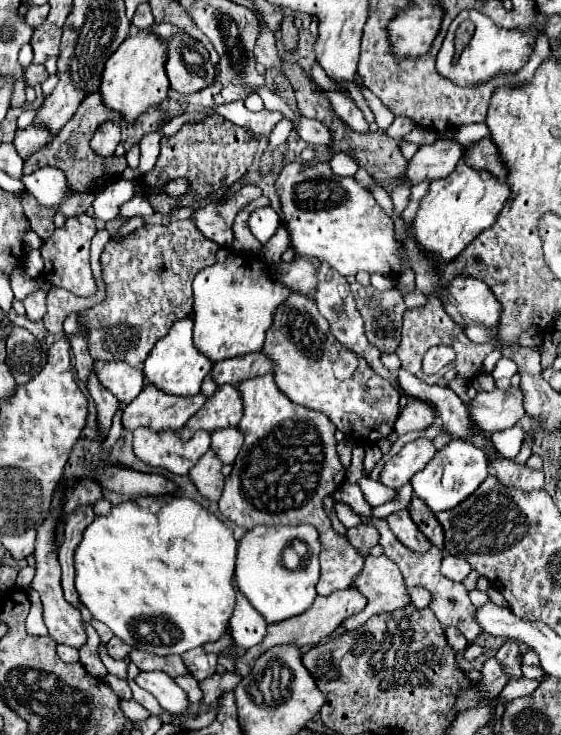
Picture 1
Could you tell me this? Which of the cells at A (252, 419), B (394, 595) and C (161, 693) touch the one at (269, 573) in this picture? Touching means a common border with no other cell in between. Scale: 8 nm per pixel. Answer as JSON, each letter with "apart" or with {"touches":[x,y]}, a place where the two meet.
{"A":{"touches":[319,541]},"B":"apart","C":"apart"}

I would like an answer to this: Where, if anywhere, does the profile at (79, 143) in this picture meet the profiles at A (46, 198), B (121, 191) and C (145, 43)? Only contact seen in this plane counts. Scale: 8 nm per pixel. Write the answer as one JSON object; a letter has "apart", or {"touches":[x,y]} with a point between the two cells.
{"A":{"touches":[65,177]},"B":{"touches":[106,183]},"C":{"touches":[109,107]}}

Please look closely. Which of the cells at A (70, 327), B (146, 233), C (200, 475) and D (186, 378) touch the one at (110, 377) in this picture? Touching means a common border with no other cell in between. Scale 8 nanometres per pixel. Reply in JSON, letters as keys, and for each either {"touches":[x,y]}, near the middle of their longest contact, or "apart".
{"A":"apart","B":{"touches":[123,361]},"C":"apart","D":{"touches":[144,375]}}

